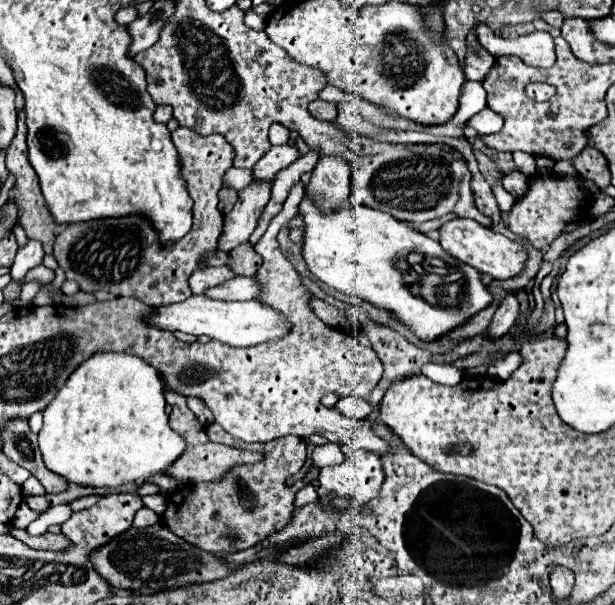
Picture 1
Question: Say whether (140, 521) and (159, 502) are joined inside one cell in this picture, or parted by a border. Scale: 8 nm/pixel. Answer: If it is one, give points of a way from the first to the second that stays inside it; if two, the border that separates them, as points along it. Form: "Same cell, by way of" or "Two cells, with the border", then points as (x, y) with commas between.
Two cells, with the border (144, 507), (149, 508), (152, 512), (155, 512), (156, 516), (159, 516), (160, 520)

